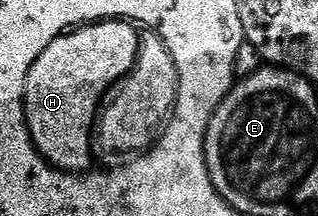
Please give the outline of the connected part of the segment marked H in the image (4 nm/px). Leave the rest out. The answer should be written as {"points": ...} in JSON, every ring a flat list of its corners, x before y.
{"points":[[100,20,98,23,89,24,86,30,84,32,79,32,78,35,60,35,42,51,42,55,38,57,34,65,31,66,30,73,27,74,24,115,27,117,28,131,31,133,31,139,34,141,35,147,38,148,40,155,43,156,52,167,56,167,60,171,67,171,68,174,81,174,87,172,91,168,89,167,92,163,90,147,92,143,94,145,94,132,98,121,100,102,109,88,132,71,132,67,137,61,137,53,139,51,139,30,127,20]]}

